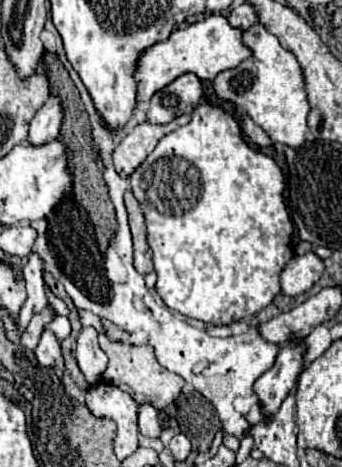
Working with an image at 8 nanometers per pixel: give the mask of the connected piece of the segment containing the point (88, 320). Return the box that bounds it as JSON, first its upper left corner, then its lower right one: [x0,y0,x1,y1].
[77,310,105,334]

